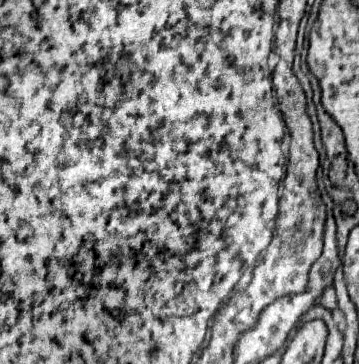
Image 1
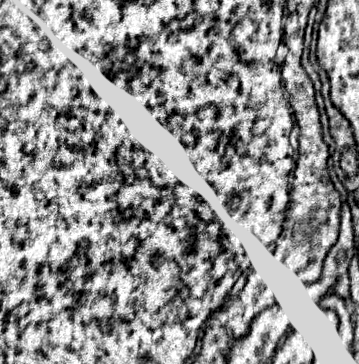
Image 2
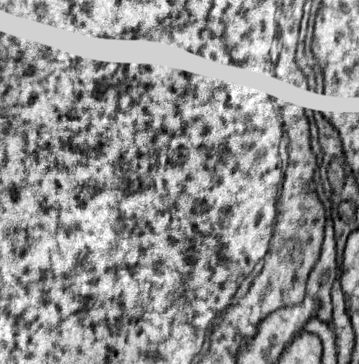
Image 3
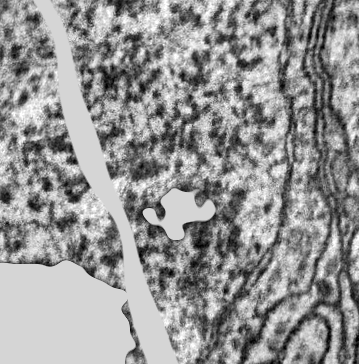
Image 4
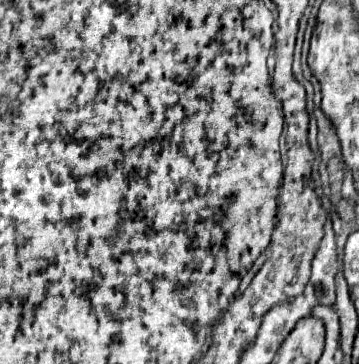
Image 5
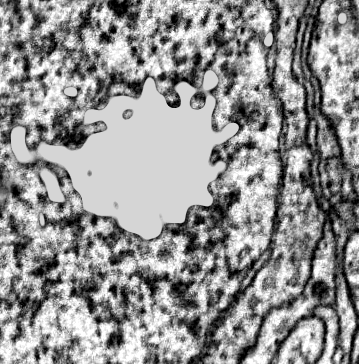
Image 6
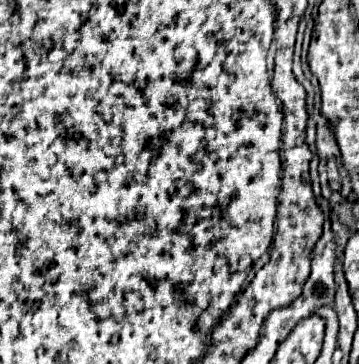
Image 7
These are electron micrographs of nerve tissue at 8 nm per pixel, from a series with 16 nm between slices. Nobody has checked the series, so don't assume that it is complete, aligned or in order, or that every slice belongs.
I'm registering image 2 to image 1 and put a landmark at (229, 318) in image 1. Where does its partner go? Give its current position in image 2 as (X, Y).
(220, 325)

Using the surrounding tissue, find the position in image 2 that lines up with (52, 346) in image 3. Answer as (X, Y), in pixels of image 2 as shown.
(41, 343)

